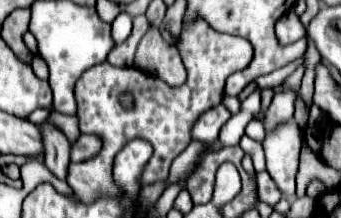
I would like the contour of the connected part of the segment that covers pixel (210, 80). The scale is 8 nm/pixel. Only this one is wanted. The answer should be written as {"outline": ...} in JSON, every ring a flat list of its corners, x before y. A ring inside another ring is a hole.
{"outline":[[205,21,183,25,177,49,187,67,187,81,183,87,169,87,161,79,141,69,111,67,107,61,87,69,87,73,83,73,83,77,77,81,75,97,79,129,81,133,97,135,103,143,95,157,83,163,71,163,69,167,69,185,77,197,91,201,91,197,99,197,99,193,107,193,107,189,111,189,113,159,131,137,143,137,155,147,155,153,143,171,143,185,167,179,173,159,191,143,191,125,195,123,195,117,219,105,223,99,225,79,231,73,245,69,253,59,253,47,247,39,215,33],[121,93,133,95,131,109,121,105]]}

